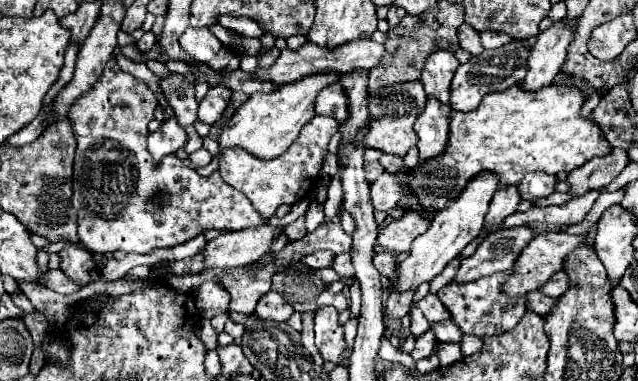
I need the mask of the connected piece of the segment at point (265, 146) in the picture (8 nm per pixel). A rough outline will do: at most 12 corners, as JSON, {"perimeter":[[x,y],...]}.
{"perimeter":[[330,72],[252,94],[220,128],[220,148],[278,158],[316,114]]}

